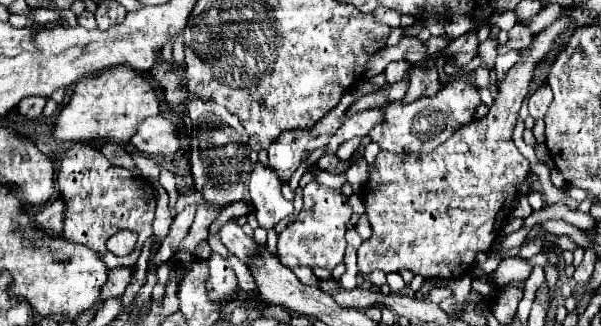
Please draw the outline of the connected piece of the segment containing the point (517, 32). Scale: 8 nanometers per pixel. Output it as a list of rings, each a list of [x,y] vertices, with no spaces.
[[[516,24],[510,32],[508,32],[508,42],[504,44],[508,50],[522,50],[532,42],[532,32],[528,32],[528,28],[524,28],[522,24]]]

